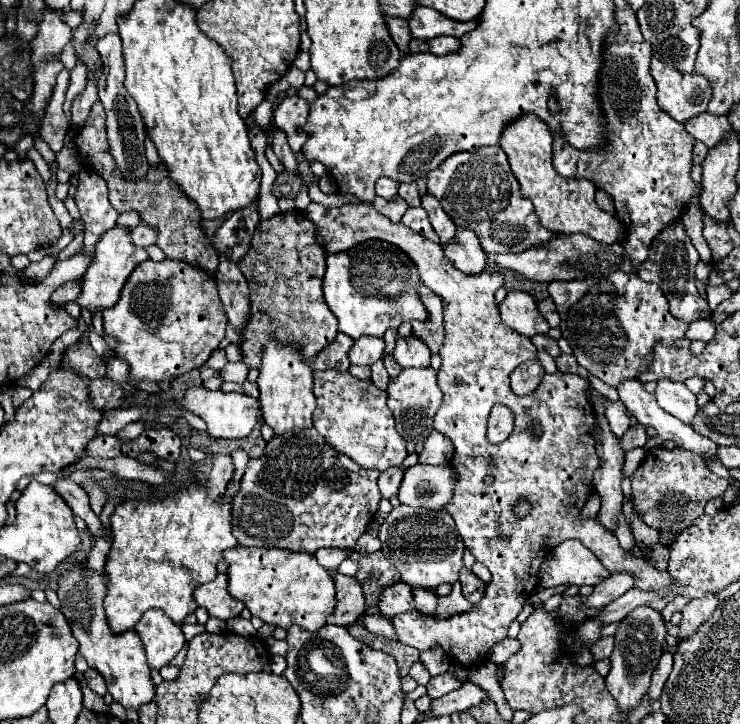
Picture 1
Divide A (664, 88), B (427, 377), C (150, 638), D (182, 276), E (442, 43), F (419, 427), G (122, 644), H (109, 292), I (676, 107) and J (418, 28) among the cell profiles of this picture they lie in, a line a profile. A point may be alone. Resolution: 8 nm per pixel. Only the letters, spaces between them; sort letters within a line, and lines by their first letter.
A I
B F
C
D
E
G
H
J

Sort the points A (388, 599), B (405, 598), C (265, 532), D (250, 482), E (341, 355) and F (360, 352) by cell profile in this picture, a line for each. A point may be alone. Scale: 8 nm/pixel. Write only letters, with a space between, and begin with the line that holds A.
A B
C D
E
F

